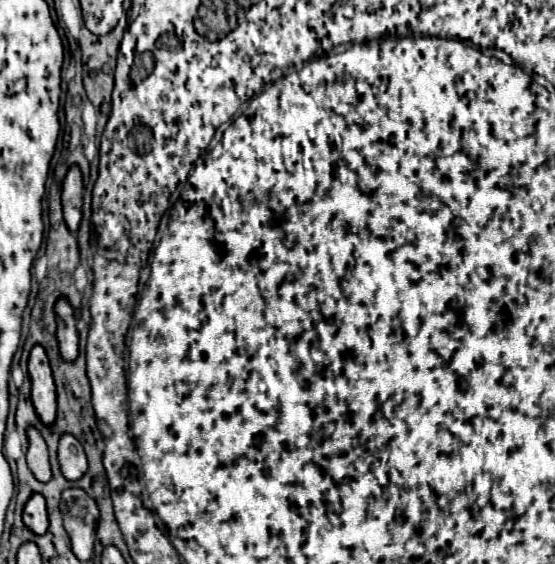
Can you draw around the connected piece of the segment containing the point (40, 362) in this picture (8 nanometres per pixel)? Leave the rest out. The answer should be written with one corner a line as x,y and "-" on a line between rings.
35,345
29,355
29,379
31,379
31,401
35,405
37,415
45,425
53,423
57,415
57,399
55,399
55,385
51,377
51,367
41,345

